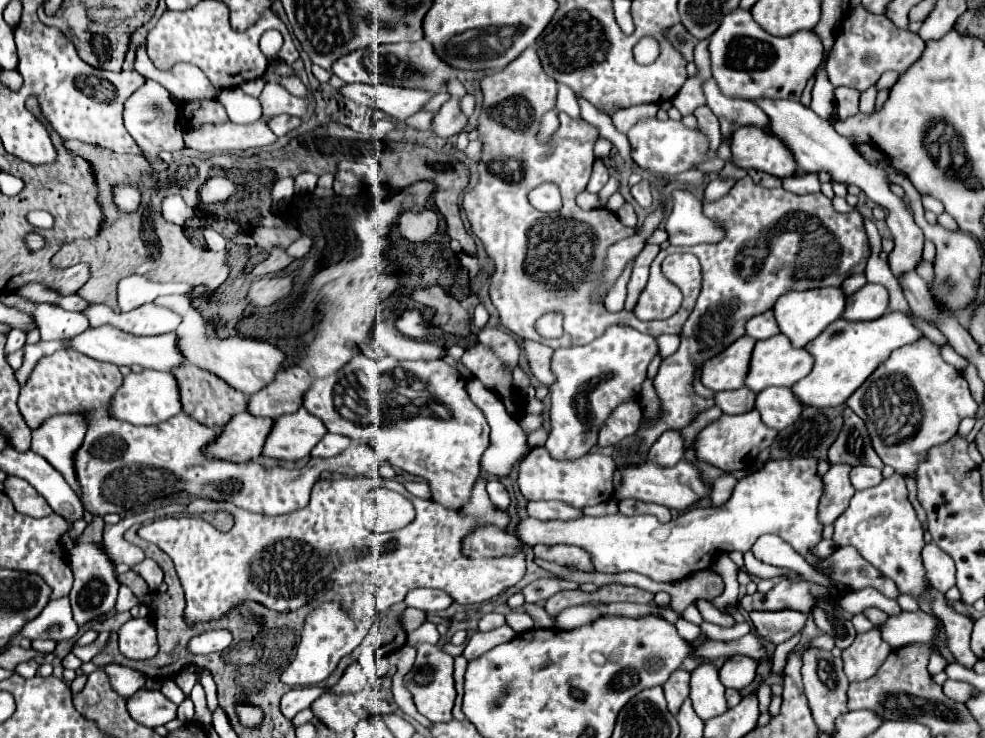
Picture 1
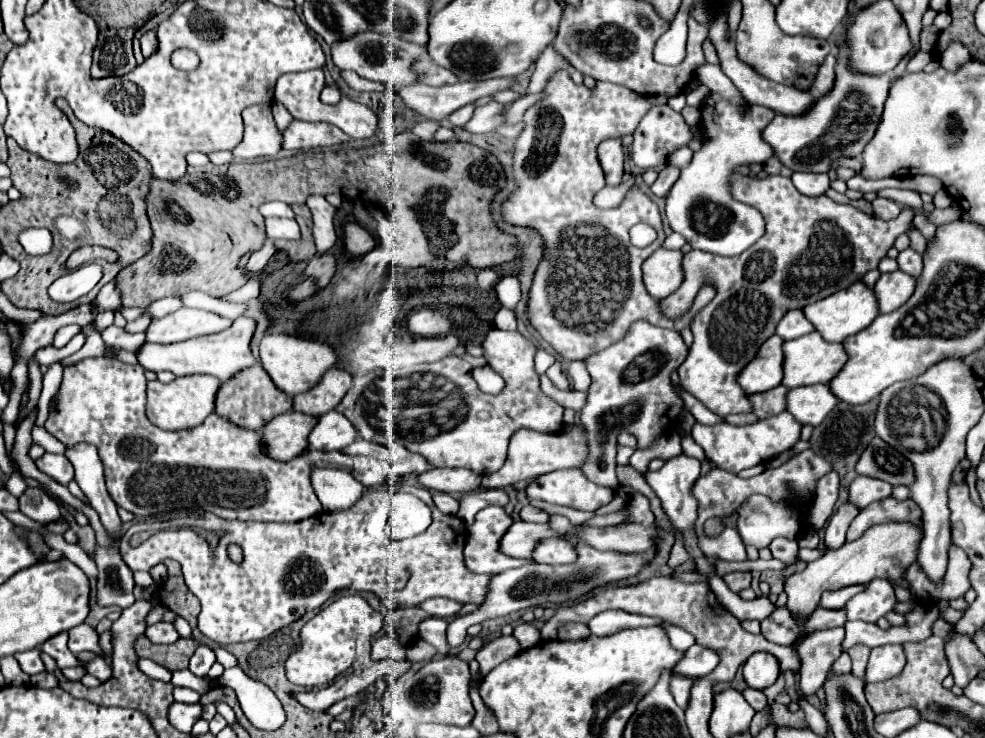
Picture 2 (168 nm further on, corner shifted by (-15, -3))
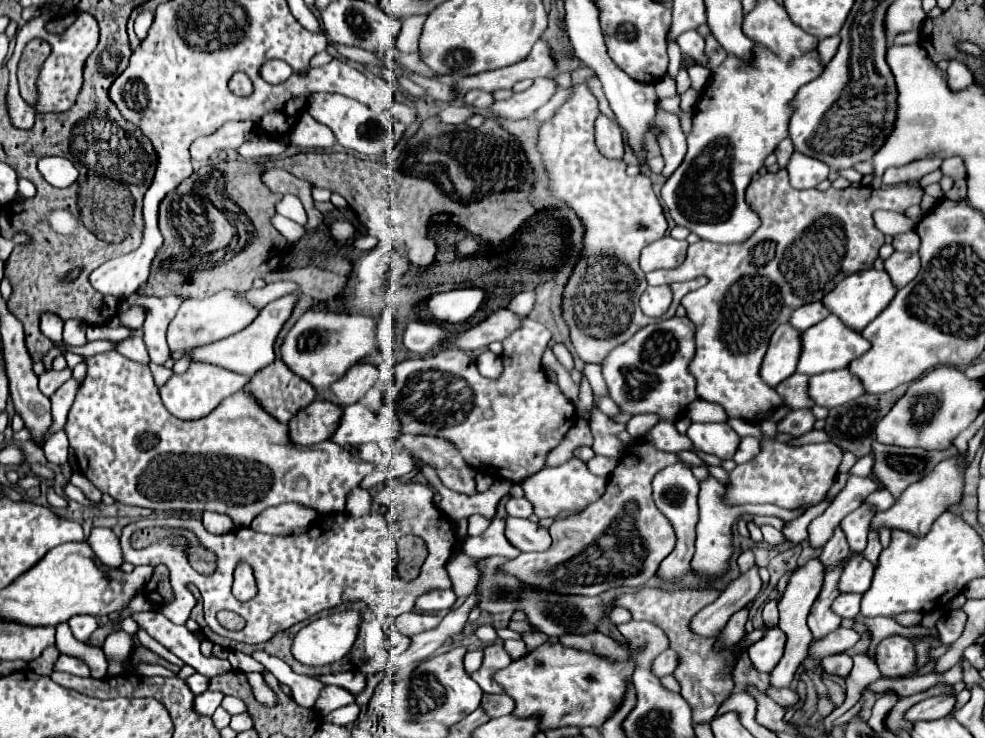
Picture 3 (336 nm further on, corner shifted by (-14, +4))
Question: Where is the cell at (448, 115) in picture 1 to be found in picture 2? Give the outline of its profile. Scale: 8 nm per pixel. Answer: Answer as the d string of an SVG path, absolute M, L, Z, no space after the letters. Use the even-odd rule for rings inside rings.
M488 102L484 106L476 106L464 130L474 132L474 134L484 134L484 132L496 130L502 124L504 124L504 106L498 102Z

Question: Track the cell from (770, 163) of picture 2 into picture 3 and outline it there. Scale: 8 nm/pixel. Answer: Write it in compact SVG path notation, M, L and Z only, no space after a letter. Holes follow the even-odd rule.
M787 137L787 139L783 139L783 141L779 143L779 147L775 149L775 155L777 155L777 163L779 163L779 167L785 167L785 165L787 165L791 153L793 153L793 141Z

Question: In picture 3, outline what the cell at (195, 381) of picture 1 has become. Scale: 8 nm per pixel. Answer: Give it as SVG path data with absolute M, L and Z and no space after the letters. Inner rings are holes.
M281 359L253 375L245 389L251 389L255 399L281 423L289 423L295 413L305 409L317 397L315 387L291 373Z

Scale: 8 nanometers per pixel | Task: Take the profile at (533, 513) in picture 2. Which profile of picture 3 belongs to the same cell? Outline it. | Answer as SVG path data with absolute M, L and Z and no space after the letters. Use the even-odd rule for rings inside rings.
M521 497L521 499L509 499L507 505L505 505L505 509L507 509L507 513L511 517L529 517L533 513L533 505L525 497Z

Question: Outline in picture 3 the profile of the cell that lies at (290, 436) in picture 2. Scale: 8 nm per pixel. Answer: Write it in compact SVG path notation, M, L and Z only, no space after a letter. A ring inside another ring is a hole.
M317 399L307 409L301 409L297 417L289 423L291 441L299 445L315 445L321 441L327 441L333 437L335 429L339 427L339 417L343 413L343 407Z

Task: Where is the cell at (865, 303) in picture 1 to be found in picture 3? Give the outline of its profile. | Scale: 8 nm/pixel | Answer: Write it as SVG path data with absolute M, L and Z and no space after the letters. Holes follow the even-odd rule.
M895 251L889 259L885 259L885 271L891 275L895 287L905 287L919 273L919 253Z

